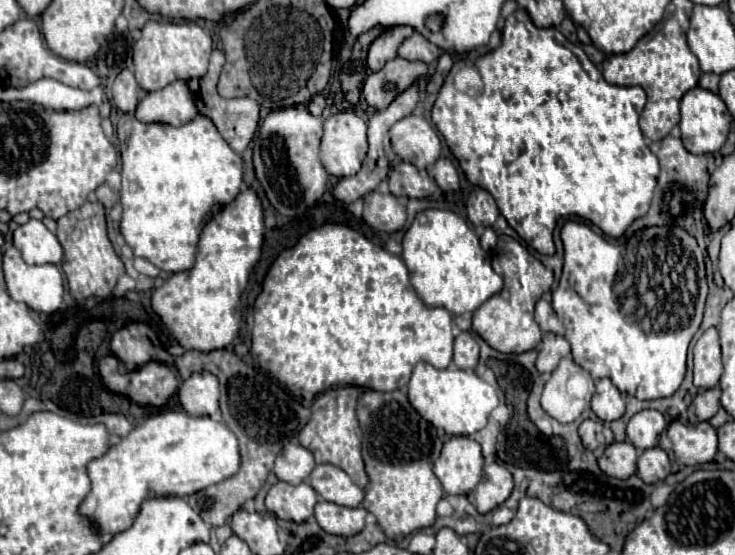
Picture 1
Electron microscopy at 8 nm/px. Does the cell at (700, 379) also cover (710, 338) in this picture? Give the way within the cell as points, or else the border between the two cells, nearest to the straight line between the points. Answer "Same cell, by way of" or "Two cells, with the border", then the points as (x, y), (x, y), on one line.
Same cell, by way of (699, 349)

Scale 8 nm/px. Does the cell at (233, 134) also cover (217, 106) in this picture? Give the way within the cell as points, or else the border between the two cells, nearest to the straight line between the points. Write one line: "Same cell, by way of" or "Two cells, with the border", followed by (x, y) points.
Same cell, by way of (231, 134)

